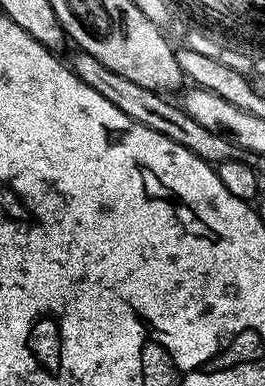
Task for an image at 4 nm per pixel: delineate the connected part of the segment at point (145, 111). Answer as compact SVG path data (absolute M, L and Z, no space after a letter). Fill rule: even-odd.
M81 50L75 51L75 53L72 71L85 84L92 86L92 90L96 90L96 94L108 98L108 102L112 102L112 106L116 106L116 110L124 110L124 114L128 114L130 120L140 122L140 126L148 126L148 130L156 130L156 134L164 134L164 138L172 138L172 142L180 142L180 146L192 150L192 154L196 154L200 159L215 166L229 160L243 159L244 153L241 148L237 148L231 140L212 130L204 130L204 126L200 126L200 122L196 122L196 118L192 118L185 112L181 103L174 101L173 104L172 101L166 100L170 98L163 93L140 86L137 82L124 78L124 74L116 74L116 70L108 70L108 66L104 66L104 62L100 62L100 58L92 58L92 54Z

